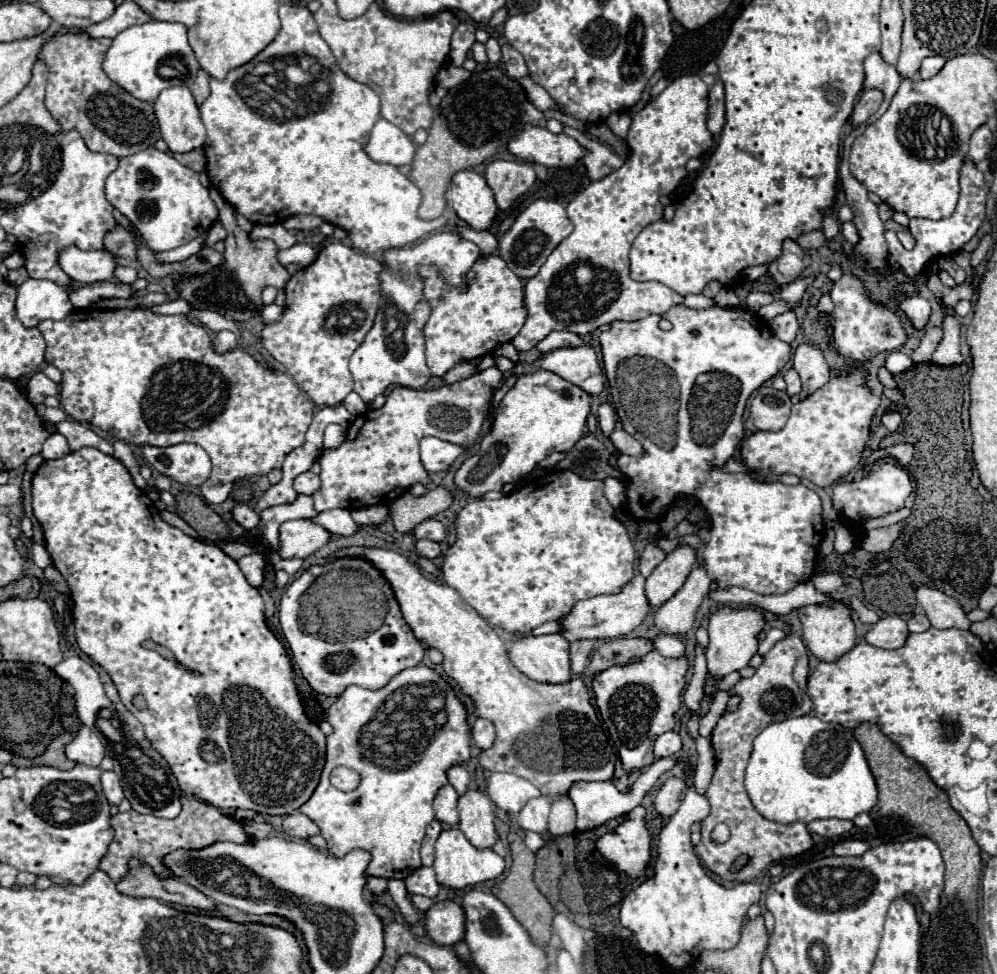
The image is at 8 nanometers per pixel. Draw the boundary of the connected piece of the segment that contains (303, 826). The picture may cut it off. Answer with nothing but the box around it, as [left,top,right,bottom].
[282,812,318,840]

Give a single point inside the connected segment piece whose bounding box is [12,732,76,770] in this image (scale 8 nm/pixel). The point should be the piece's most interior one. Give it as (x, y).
(54, 756)

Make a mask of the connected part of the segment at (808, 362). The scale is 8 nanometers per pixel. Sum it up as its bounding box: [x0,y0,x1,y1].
[792,344,830,398]

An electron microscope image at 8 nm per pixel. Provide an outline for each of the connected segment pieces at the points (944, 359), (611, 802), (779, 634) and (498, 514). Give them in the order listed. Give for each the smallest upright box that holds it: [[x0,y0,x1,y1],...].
[[932,298,962,366],[570,758,676,830],[758,628,786,656],[442,470,636,634]]

